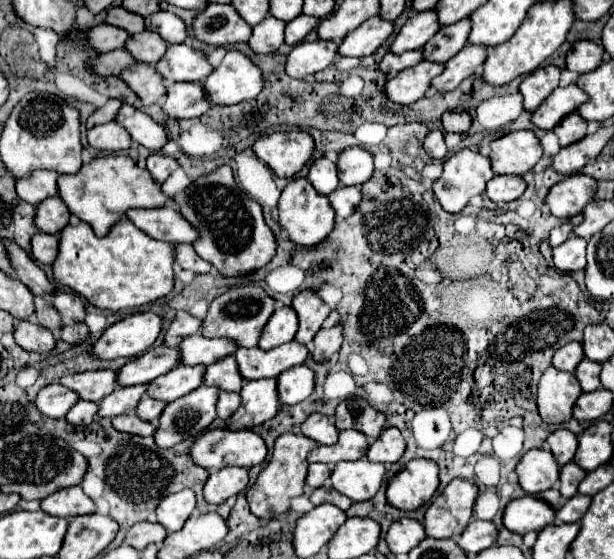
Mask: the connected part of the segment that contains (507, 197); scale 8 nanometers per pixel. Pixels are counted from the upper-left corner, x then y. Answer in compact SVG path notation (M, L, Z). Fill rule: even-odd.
M494 176L488 182L486 196L492 202L514 202L526 190L526 182L522 176Z

